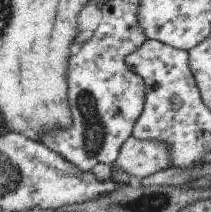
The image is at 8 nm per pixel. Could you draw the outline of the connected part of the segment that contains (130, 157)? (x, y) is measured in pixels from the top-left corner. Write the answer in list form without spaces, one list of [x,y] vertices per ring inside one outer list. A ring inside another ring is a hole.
[[[132,135],[122,145],[112,166],[128,173],[131,180],[139,181],[161,169],[172,167],[170,149],[162,141],[142,141]]]

